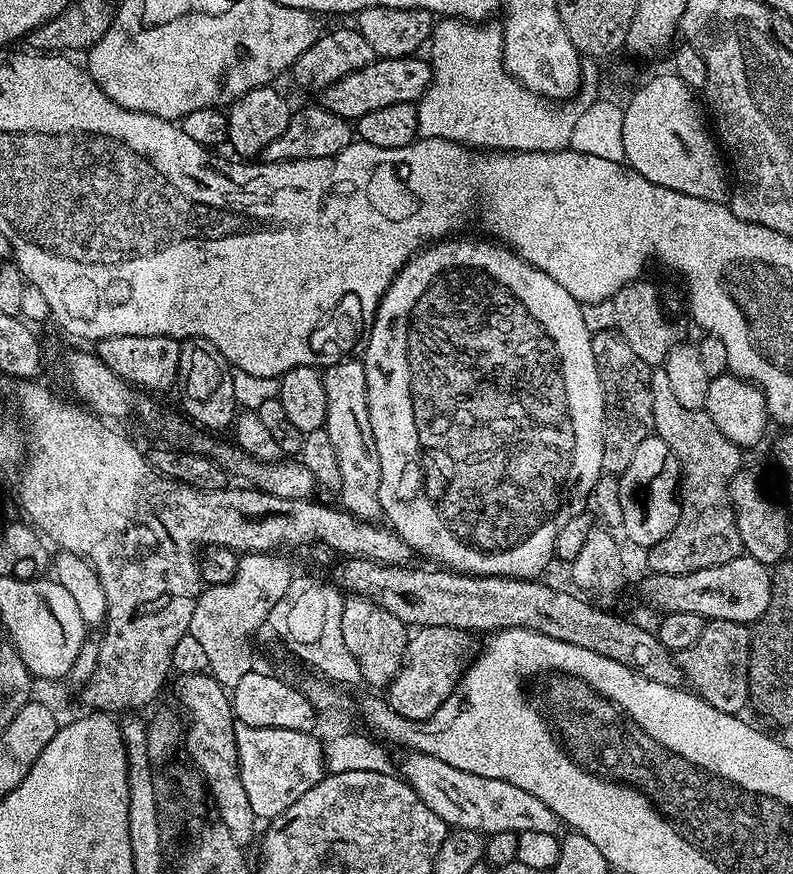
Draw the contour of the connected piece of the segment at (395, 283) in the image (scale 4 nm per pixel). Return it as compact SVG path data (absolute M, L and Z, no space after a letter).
M445 238L445 239L443 239L443 240L437 240L437 241L435 241L435 242L433 242L433 243L431 243L431 244L429 244L429 245L427 245L427 246L425 246L425 247L423 247L423 248L421 248L421 249L420 249L420 251L419 251L419 252L417 252L417 253L416 253L416 255L415 255L415 256L413 256L413 257L412 257L412 259L411 259L411 260L409 260L409 261L408 261L408 264L407 264L407 265L406 265L406 267L404 267L404 268L403 268L403 270L402 270L402 271L401 271L401 272L399 272L399 274L397 274L397 276L396 276L396 277L394 277L394 279L393 279L393 280L392 280L392 281L391 281L391 282L390 282L390 286L389 286L389 287L388 287L388 289L387 289L387 290L386 290L386 294L385 294L385 295L384 295L384 297L383 297L383 298L382 298L382 302L381 302L381 303L380 303L380 305L379 305L379 306L378 306L378 310L377 310L377 311L376 311L376 317L375 317L375 318L374 318L374 322L373 322L373 323L372 323L372 331L371 331L371 332L369 332L369 333L368 333L368 339L367 339L367 341L366 341L366 343L365 343L365 345L364 345L364 347L363 347L363 349L362 349L362 359L363 359L363 361L364 361L364 369L365 369L365 370L366 370L366 390L367 390L367 391L368 391L368 401L369 401L369 402L370 402L370 430L374 430L374 442L375 442L375 443L376 443L376 445L377 445L377 446L378 446L378 462L382 462L382 482L381 482L381 483L380 483L380 485L379 485L379 486L378 486L378 498L379 498L379 499L380 499L380 510L381 510L381 513L382 513L382 516L383 516L383 519L384 519L384 520L385 520L385 521L387 521L387 523L388 523L388 524L389 524L389 525L390 525L390 526L391 526L391 528L393 528L393 529L394 529L394 531L395 531L395 532L397 532L397 533L398 533L398 535L400 535L400 536L401 536L401 537L402 537L402 539L404 539L404 540L405 540L405 541L407 541L407 543L408 543L408 544L409 544L409 545L411 545L411 547L412 547L412 548L413 548L413 551L414 551L414 552L415 552L415 553L418 553L418 554L419 554L419 555L420 555L420 552L421 552L421 554L422 554L422 555L424 555L424 556L429 556L429 558L430 558L430 559L432 559L432 560L437 560L437 562L436 562L436 561L432 561L432 562L435 562L435 563L436 563L436 564L437 564L437 565L440 565L440 566L443 566L443 567L444 567L444 568L445 568L445 569L448 569L448 570L451 570L451 571L453 571L453 572L463 572L463 573L465 573L465 574L467 574L467 575L469 575L469 576L515 576L515 577L517 577L517 578L536 578L536 577L539 577L539 576L540 576L540 575L541 575L541 574L540 574L540 573L539 573L539 572L540 572L540 571L542 571L542 570L543 570L543 568L544 568L544 567L546 567L546 566L547 566L547 564L548 564L548 563L550 563L550 562L551 562L551 563L553 563L553 560L554 560L554 557L555 557L555 554L556 554L556 551L555 551L555 550L554 550L554 540L555 540L555 539L556 539L556 538L558 538L558 533L560 533L560 531L561 531L561 530L562 530L562 526L566 526L566 522L570 522L570 518L574 518L574 517L575 517L575 516L576 516L576 515L578 515L578 513L580 513L580 512L583 512L583 511L585 511L585 509L587 509L587 508L588 508L588 507L589 507L589 504L590 504L590 501L591 501L591 499L592 499L592 491L593 491L593 490L595 490L595 489L596 489L596 484L597 484L597 483L598 483L598 481L600 481L600 478L601 478L601 475L602 475L602 473L603 473L603 472L604 472L604 467L603 467L603 466L602 466L602 442L603 442L603 441L604 441L604 395L603 395L603 394L602 394L602 382L601 382L601 381L600 381L600 379L599 379L599 378L598 378L598 366L597 366L597 365L596 365L596 363L595 363L595 362L594 362L594 346L593 346L593 345L592 345L592 334L593 334L593 332L591 332L591 331L590 331L590 330L586 330L586 322L585 322L585 321L584 321L584 319L583 319L583 318L582 318L582 310L581 310L581 309L580 309L580 306L581 306L581 303L580 303L580 301L578 301L578 300L575 300L575 298L574 298L574 297L573 297L573 296L572 296L572 292L571 292L571 291L570 291L570 290L565 290L565 288L564 288L564 287L563 287L563 286L558 286L558 282L554 282L554 278L550 278L550 274L546 274L546 273L545 273L545 272L543 272L543 271L542 271L542 270L538 270L538 269L537 269L537 268L535 268L535 267L534 267L534 266L530 266L530 262L526 262L526 261L525 261L525 260L523 260L523 259L522 259L522 258L521 258L521 257L520 257L520 253L518 253L518 252L514 252L514 251L512 251L512 249L511 249L511 248L509 248L509 247L507 247L507 246L505 246L505 245L504 245L504 244L503 244L503 243L500 243L500 242L497 242L497 241L496 241L496 240L495 240L495 239L492 239L492 238L483 238L483 239L484 239L484 240L456 240L456 239L460 239L460 238Z

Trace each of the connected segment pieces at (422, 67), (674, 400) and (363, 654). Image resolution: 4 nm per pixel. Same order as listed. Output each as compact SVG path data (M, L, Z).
M419 55L385 60L377 58L370 66L362 66L362 70L324 89L323 107L329 108L344 120L355 122L362 118L362 114L370 114L370 110L382 110L382 106L416 104L432 82L431 63L427 59L420 59Z
M662 366L653 367L652 377L650 378L650 394L654 402L654 432L655 435L662 438L662 442L666 442L670 446L670 450L675 454L676 461L680 463L680 486L678 489L678 499L680 501L680 517L674 526L674 530L670 530L670 534L666 534L666 538L662 538L662 542L658 542L653 548L647 549L648 556L647 571L652 574L670 574L677 576L678 574L690 574L694 570L706 570L706 566L722 566L722 562L730 562L734 558L738 558L744 552L742 546L742 538L738 534L738 522L736 521L736 511L732 509L732 500L728 497L728 487L734 478L734 474L739 472L742 467L741 448L734 442L730 442L730 438L726 438L726 434L722 434L722 430L718 430L718 425L714 422L714 418L710 418L710 414L703 408L687 408L680 405L677 396L670 387L670 381L667 378L666 370Z
M349 595L347 599L344 601L344 605L342 606L342 622L340 623L342 626L342 638L346 641L346 646L350 650L350 654L354 654L354 662L358 662L358 670L360 671L360 679L366 685L369 684L369 689L372 690L384 690L387 689L388 684L392 679L398 674L398 670L402 666L402 662L404 661L404 655L406 654L406 646L408 645L408 638L410 635L409 625L403 624L398 618L394 618L394 614L390 614L390 610L384 610L382 606L378 606L374 602L370 602L366 598L362 598L361 596L353 596Z

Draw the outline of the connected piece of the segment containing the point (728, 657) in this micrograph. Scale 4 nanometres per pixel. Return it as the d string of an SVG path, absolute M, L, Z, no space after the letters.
M709 620L705 623L702 638L694 642L686 650L678 654L680 669L684 675L687 687L709 702L724 702L720 700L744 700L748 695L748 671L750 670L750 650L752 649L752 630L749 625L725 620Z

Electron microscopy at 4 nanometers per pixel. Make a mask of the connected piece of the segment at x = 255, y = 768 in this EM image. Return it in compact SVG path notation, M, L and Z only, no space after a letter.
M237 723L236 745L238 746L238 766L242 787L246 789L246 798L250 798L250 810L254 810L257 821L272 820L282 810L290 810L306 790L310 790L326 775L326 748L316 734L302 730L286 730L285 728L263 728Z

